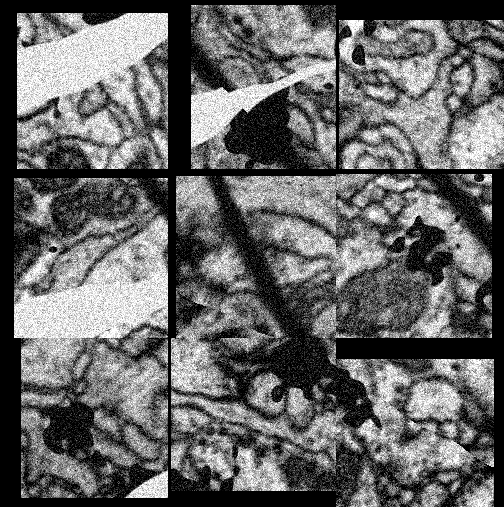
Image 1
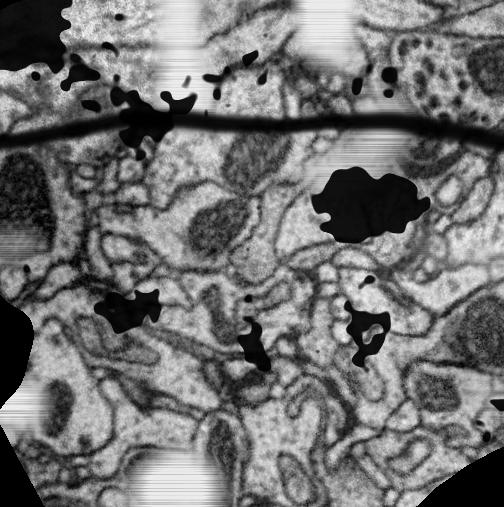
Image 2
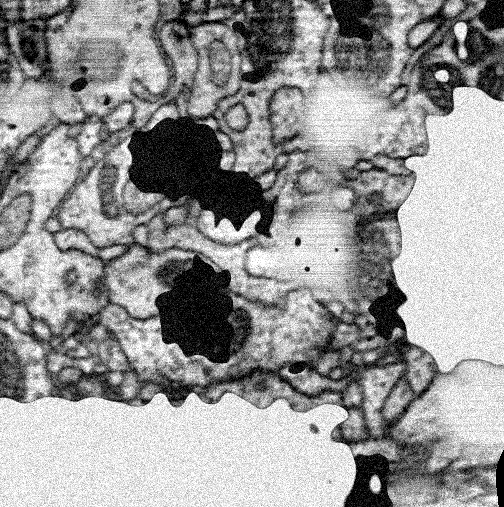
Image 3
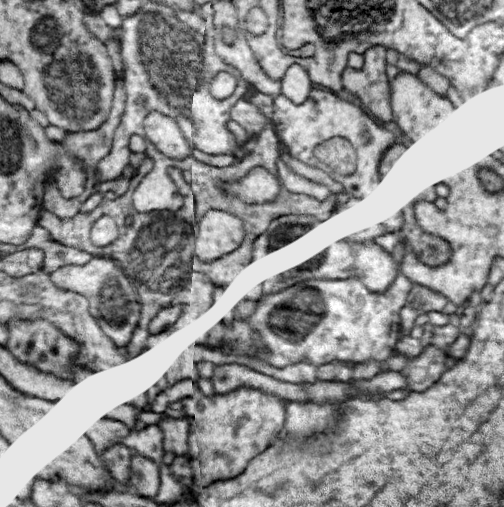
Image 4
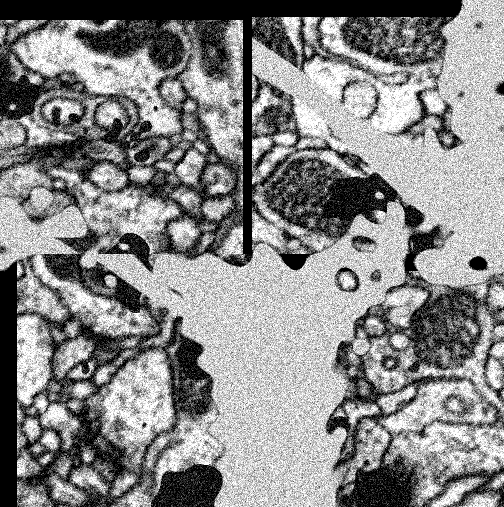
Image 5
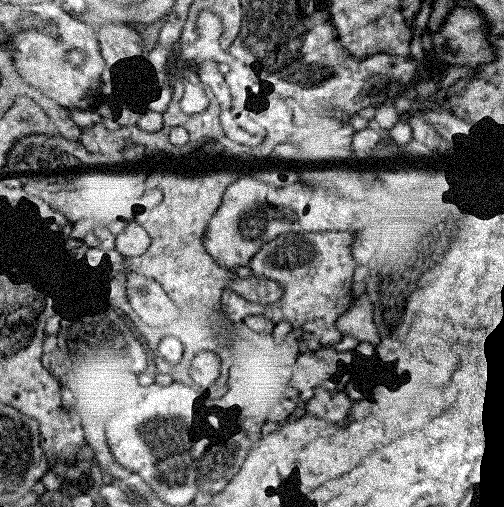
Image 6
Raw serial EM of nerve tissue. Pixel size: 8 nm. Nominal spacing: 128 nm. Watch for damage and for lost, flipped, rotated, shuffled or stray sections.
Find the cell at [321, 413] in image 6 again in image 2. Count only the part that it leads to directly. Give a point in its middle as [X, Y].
[258, 40]

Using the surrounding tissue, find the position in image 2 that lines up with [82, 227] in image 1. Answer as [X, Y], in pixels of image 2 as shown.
[260, 195]

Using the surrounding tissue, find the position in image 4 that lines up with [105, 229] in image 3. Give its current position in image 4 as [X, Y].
[370, 170]

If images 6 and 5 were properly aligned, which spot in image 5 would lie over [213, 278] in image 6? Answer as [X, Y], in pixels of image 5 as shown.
[58, 186]

